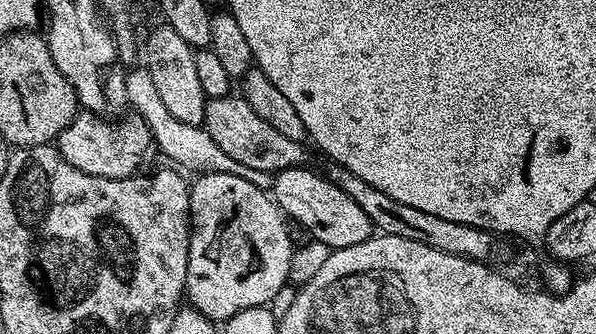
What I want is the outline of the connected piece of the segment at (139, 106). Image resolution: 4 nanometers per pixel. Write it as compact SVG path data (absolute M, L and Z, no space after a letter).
M139 68L130 73L127 72L124 77L126 82L126 94L128 105L134 110L140 118L143 118L150 128L152 141L154 145L163 152L164 156L169 158L176 167L184 171L191 171L192 174L202 173L242 173L242 166L239 162L233 160L220 148L207 130L200 126L185 124L184 121L177 120L175 116L162 103L161 96L158 95L157 88L154 87L153 78L149 76L146 68Z

